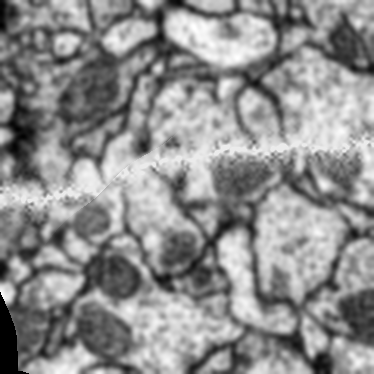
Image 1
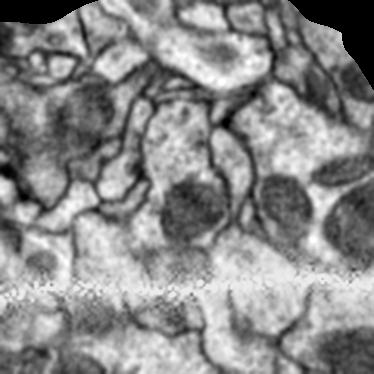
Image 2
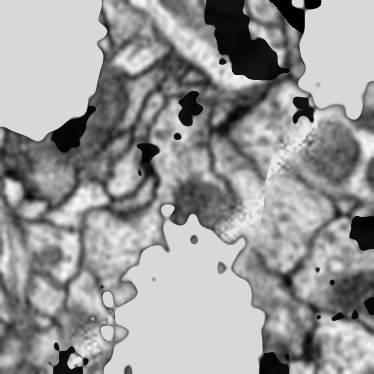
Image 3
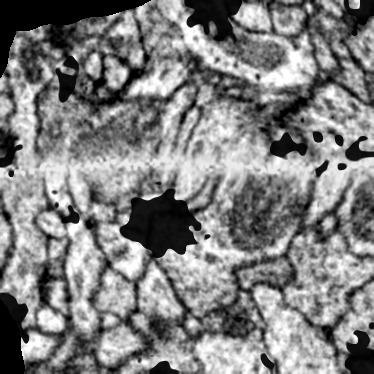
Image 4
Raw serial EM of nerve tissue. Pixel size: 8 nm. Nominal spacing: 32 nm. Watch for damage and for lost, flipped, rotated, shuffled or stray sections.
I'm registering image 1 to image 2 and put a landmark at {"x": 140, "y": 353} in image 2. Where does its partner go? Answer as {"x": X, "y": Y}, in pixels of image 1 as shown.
{"x": 165, "y": 313}

